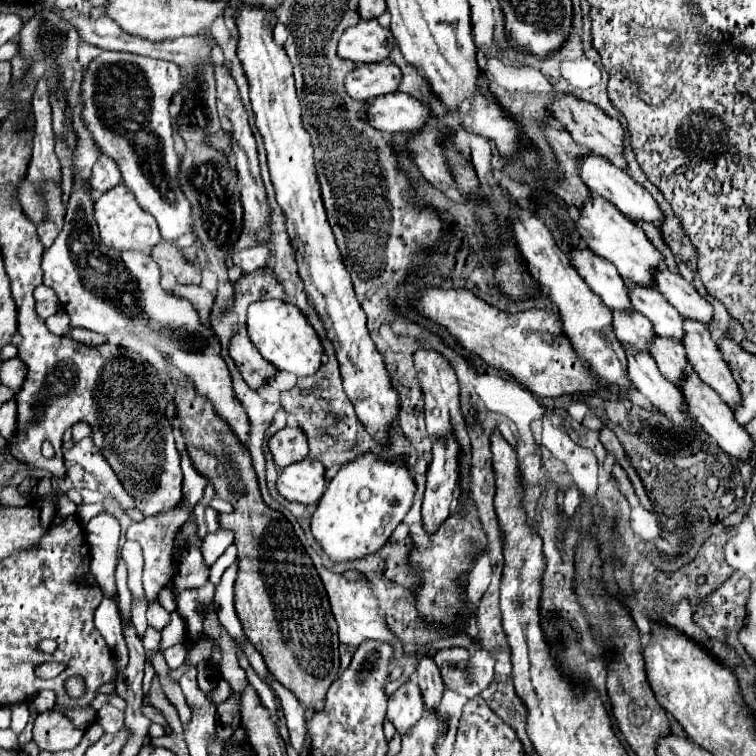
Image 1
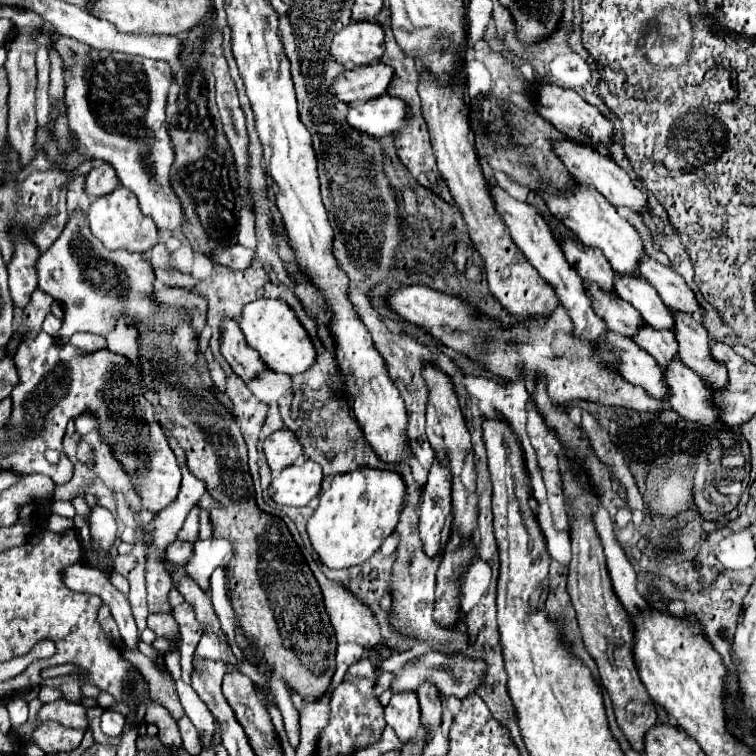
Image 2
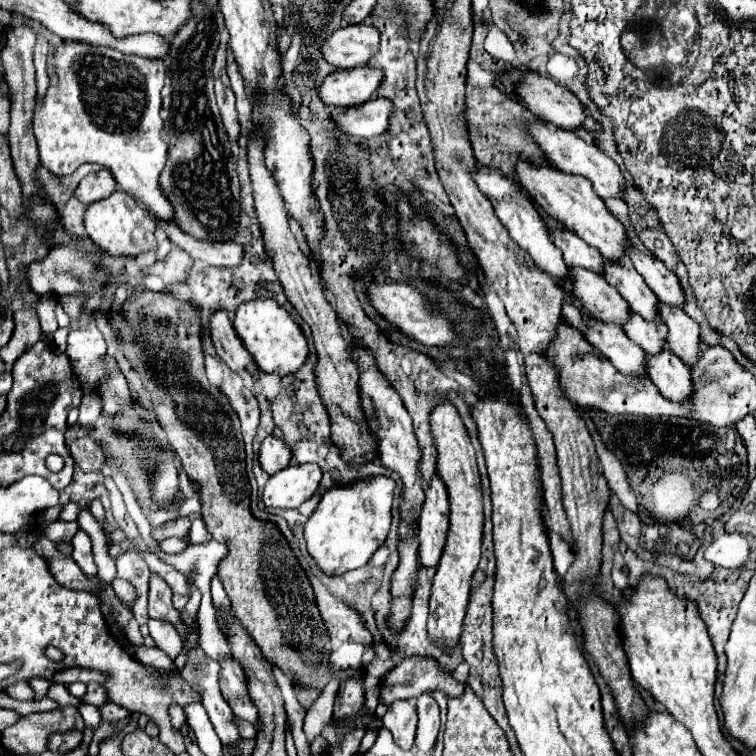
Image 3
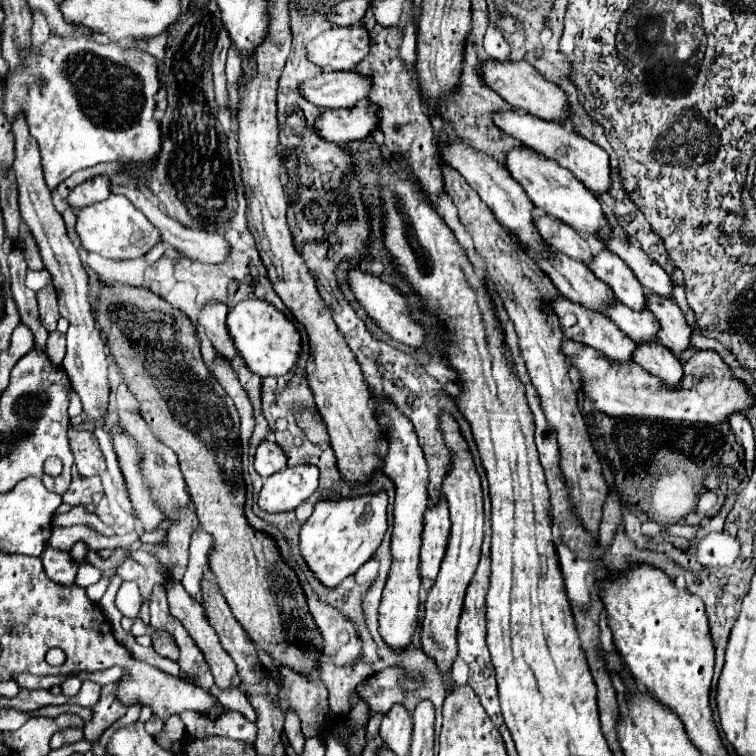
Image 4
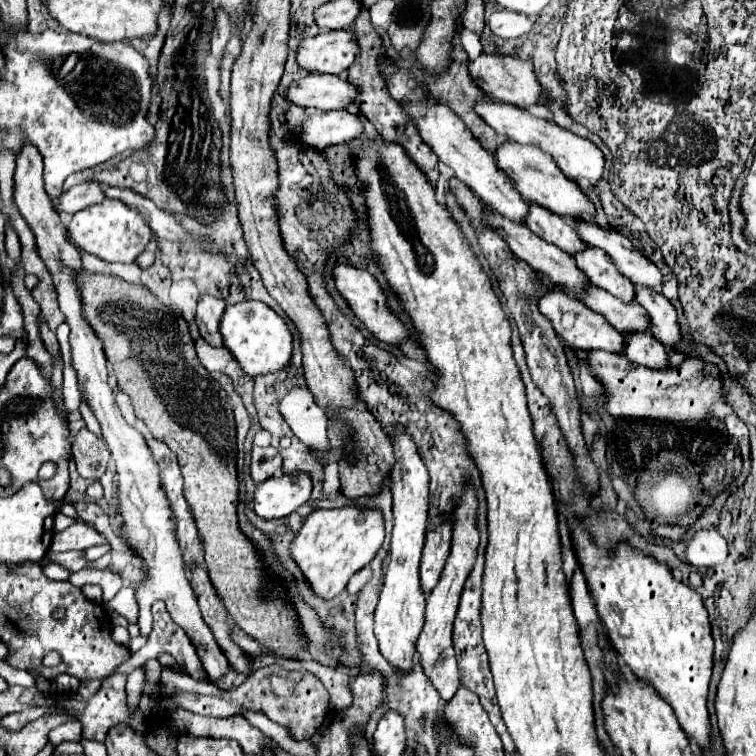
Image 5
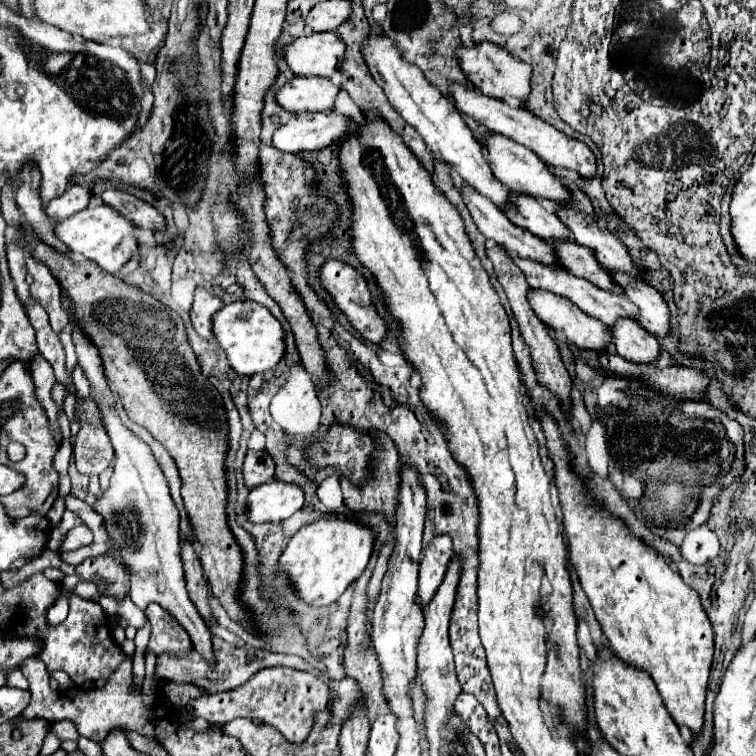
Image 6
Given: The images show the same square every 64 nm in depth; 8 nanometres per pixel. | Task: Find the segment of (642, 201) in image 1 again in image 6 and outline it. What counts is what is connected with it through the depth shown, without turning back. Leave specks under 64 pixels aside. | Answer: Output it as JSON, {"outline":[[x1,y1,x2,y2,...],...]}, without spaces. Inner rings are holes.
{"outline":[[452,88,452,96,456,100,456,108,466,112,468,116,472,116,476,122,484,124,486,128,490,128,494,134,500,134,500,136,508,136,512,138,514,142,518,144,524,144,528,148,532,148,540,158,544,158,548,164,552,166,560,166,560,168,566,168,582,178,596,178,596,168,598,168,598,162,596,162,596,154,580,140,574,140,570,136,566,136,564,132,556,130,552,124,536,118,530,110,526,108,516,108,514,104,506,104,506,102,500,102,500,100,492,100,484,94,478,94,474,92,474,88,466,90,466,88]]}

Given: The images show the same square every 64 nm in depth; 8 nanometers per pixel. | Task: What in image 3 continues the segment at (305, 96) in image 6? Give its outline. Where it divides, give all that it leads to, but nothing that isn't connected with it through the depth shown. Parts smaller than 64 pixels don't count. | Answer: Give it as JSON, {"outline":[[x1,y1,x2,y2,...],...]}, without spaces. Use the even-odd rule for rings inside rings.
{"outline":[[358,66,352,70,336,70,326,76,324,84,318,88,320,98,332,106,356,106,376,96,384,80,384,70,370,66]]}

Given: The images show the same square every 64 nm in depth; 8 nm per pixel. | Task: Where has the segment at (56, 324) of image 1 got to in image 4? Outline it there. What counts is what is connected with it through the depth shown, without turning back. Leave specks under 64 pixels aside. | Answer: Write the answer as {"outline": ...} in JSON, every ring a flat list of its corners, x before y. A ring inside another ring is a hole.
{"outline":[[42,288,38,292,38,312,40,320,46,328,56,328,56,322,60,318,58,304,56,304,56,288]]}

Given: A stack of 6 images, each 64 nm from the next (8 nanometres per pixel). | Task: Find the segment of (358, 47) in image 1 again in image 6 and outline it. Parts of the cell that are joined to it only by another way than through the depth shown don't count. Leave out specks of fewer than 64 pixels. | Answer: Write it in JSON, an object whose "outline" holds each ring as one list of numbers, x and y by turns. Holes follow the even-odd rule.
{"outline":[[336,32,302,36,284,50,296,76,334,76,346,58,346,44]]}

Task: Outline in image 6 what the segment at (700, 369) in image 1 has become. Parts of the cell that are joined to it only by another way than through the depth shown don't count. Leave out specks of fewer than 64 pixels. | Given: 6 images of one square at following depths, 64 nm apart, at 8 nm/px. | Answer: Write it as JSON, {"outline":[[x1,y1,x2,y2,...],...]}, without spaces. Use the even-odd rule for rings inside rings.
{"outline":[[612,272,616,282,626,290,626,296,638,306,636,320,642,328,658,338,666,338,670,334,670,308,662,294,644,280,636,280,632,276,624,276,622,272]]}

